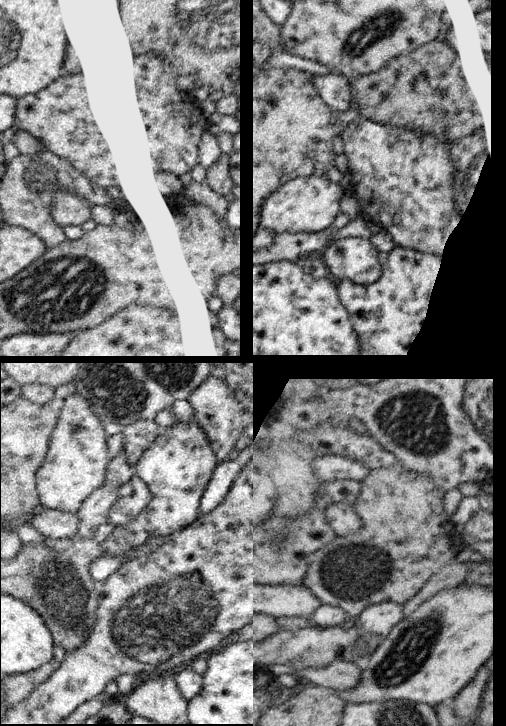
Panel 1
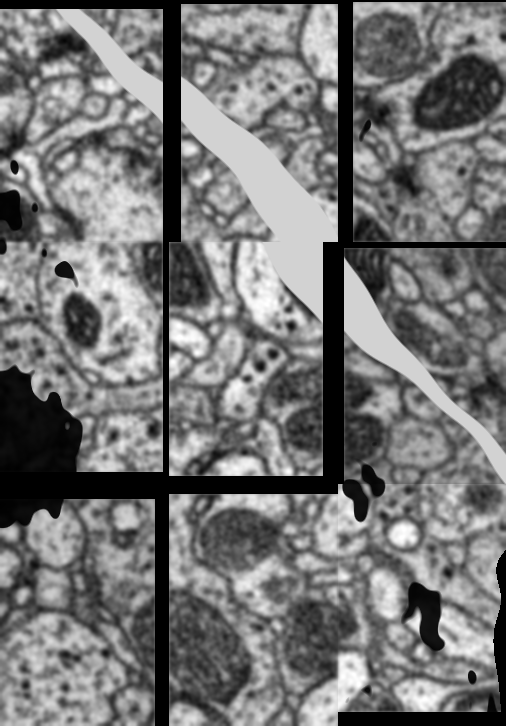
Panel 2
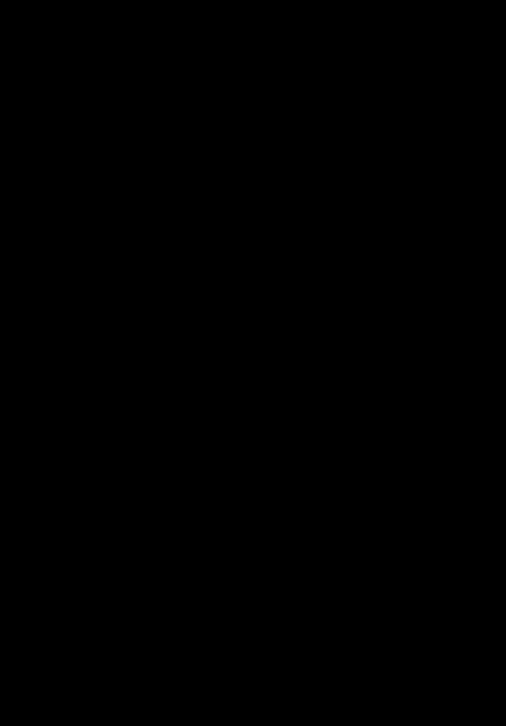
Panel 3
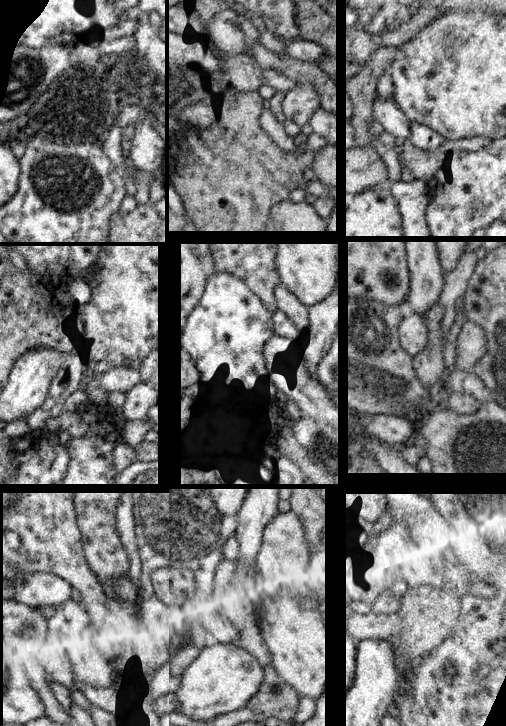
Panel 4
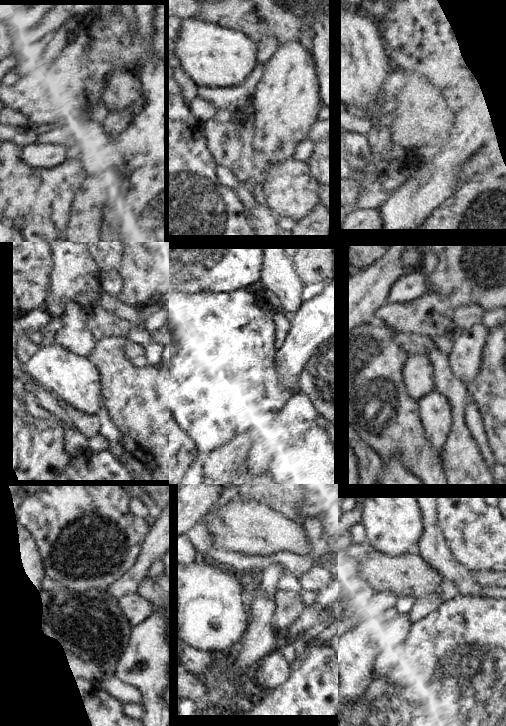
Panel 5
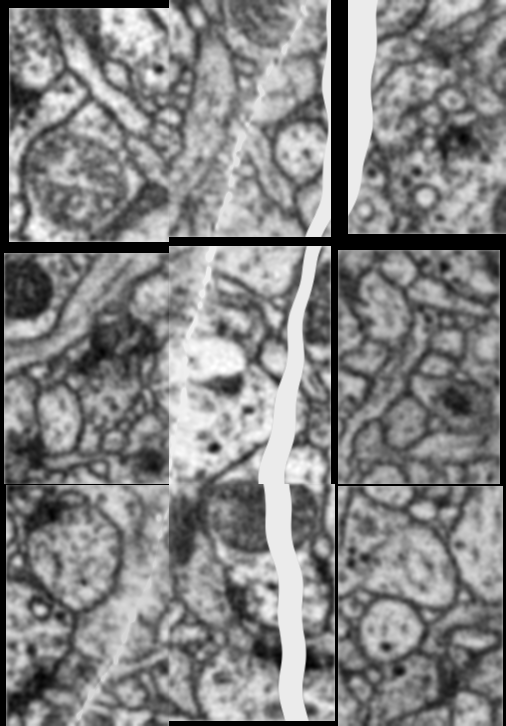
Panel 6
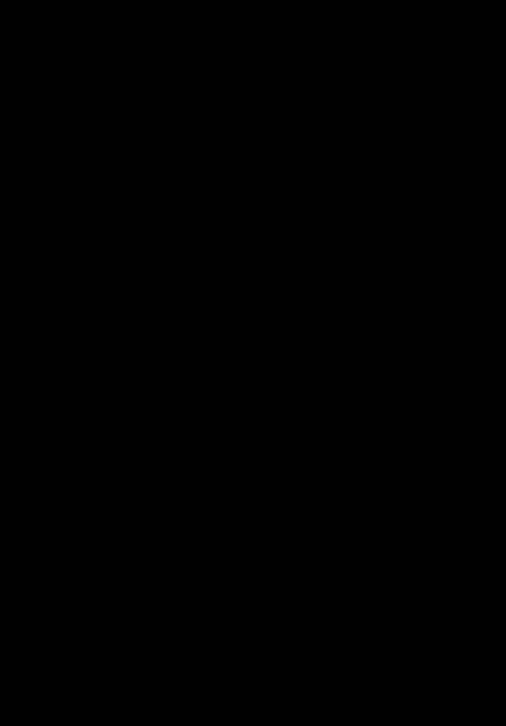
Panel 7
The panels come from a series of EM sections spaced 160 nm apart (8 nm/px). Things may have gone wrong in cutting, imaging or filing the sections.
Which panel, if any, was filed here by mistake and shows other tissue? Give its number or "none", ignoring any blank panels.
none

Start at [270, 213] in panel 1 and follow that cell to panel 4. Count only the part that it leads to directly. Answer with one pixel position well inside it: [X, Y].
[30, 377]

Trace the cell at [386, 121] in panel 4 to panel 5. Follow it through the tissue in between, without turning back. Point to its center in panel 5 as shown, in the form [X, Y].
[348, 668]

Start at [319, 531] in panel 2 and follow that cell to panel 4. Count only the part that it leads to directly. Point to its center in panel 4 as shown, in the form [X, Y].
[283, 554]

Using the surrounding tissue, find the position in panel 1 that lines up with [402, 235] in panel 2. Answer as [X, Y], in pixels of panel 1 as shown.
[414, 584]

